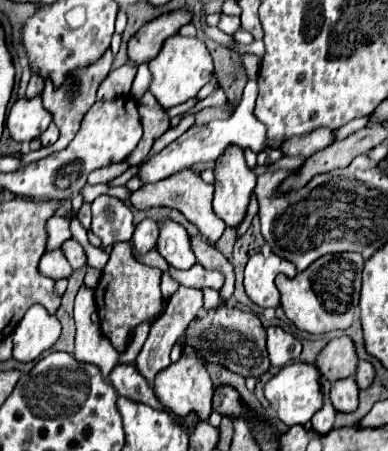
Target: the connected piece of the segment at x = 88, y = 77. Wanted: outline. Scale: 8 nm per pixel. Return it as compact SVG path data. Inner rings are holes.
M108 51L108 53L104 53L102 61L96 61L96 65L92 65L94 71L92 69L84 69L84 73L80 73L80 77L76 81L68 81L68 85L64 85L64 89L52 89L52 85L48 85L48 81L46 81L46 87L44 87L44 93L42 93L42 103L44 103L44 109L52 115L52 121L56 123L56 127L60 129L60 139L51 146L42 147L38 151L26 151L24 155L20 155L20 161L24 165L39 161L54 152L61 151L74 139L76 131L80 129L82 117L94 105L94 101L96 101L96 89L104 81L104 77L108 75L106 69L110 69L110 67L112 67L112 53Z

